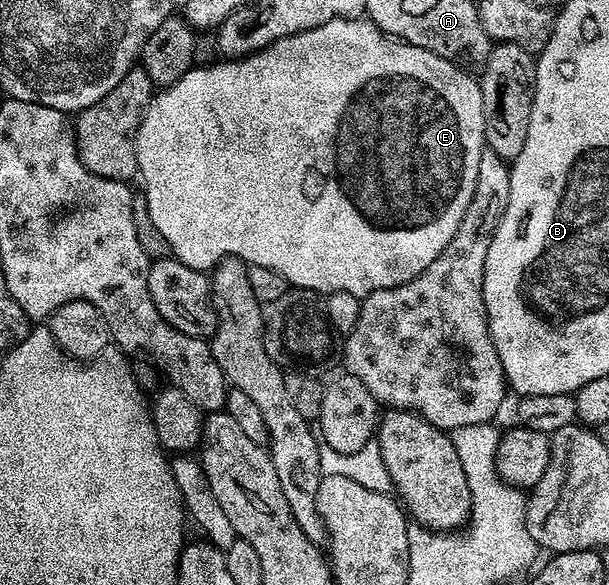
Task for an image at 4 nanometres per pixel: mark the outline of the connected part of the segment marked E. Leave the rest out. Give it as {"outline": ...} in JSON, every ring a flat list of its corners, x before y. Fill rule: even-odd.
{"outline":[[368,18,360,19,332,19,315,29,300,31,294,35,283,37,271,45,267,45,262,51,254,51,252,55,245,55,241,59,225,59,208,65,194,65,179,81,175,81,170,87,158,90,149,107,145,111,143,121,137,130,137,169,139,180,145,186,143,198,147,209,151,213,151,221,155,221,155,229,163,233,163,241,167,241,172,258,177,259,183,265,187,265,196,271,212,272,217,264,225,259,240,259,249,267,266,267,276,275,282,275,294,288,324,293,324,291,342,291,345,295,357,295,364,297,403,285,419,273,423,273,447,249,451,237,459,229,463,221,463,213,467,213,467,205,471,205,471,197,475,193,475,176,479,174,479,157,486,150,485,142,485,114,483,113,483,97,481,96,481,84,476,78,468,75,468,70,462,69,458,64,447,61,427,49,419,49,415,45,389,35,381,28,376,27]]}

